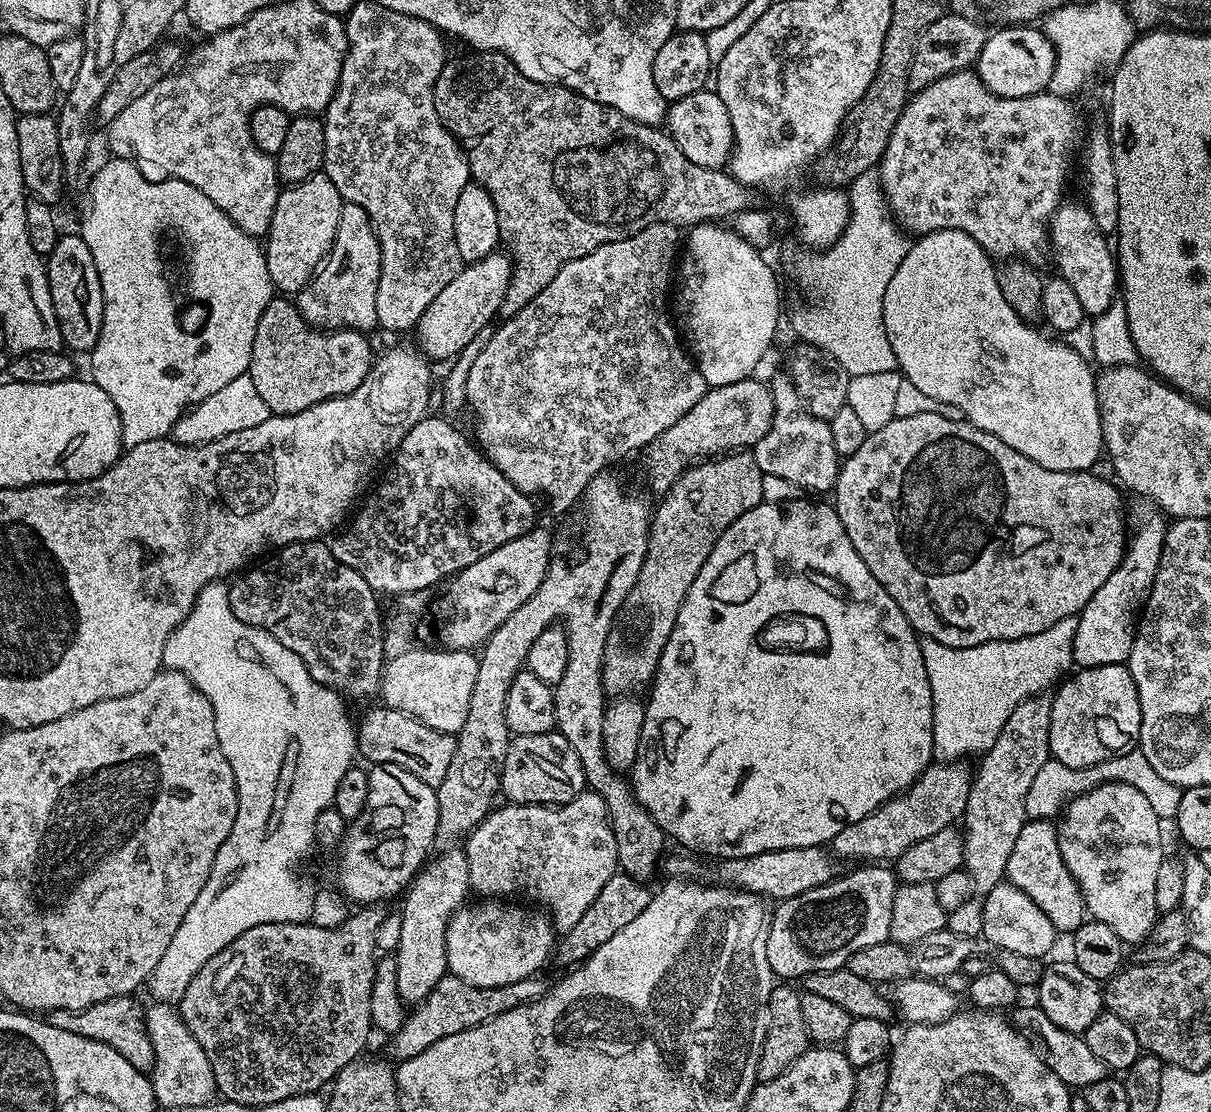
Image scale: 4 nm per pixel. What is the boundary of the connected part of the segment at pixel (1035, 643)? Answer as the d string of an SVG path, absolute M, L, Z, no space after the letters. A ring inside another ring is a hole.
M1071 616L1062 618L1062 622L1054 622L1054 626L1042 634L1013 640L991 640L969 648L942 646L942 642L937 640L921 639L922 662L926 662L926 678L930 678L934 710L933 757L940 762L963 761L965 757L960 752L960 732L992 732L992 712L1013 712L1023 700L1041 695L1048 687L1051 689L1065 675L1063 672L1073 667L1074 634L1078 634L1078 619Z

